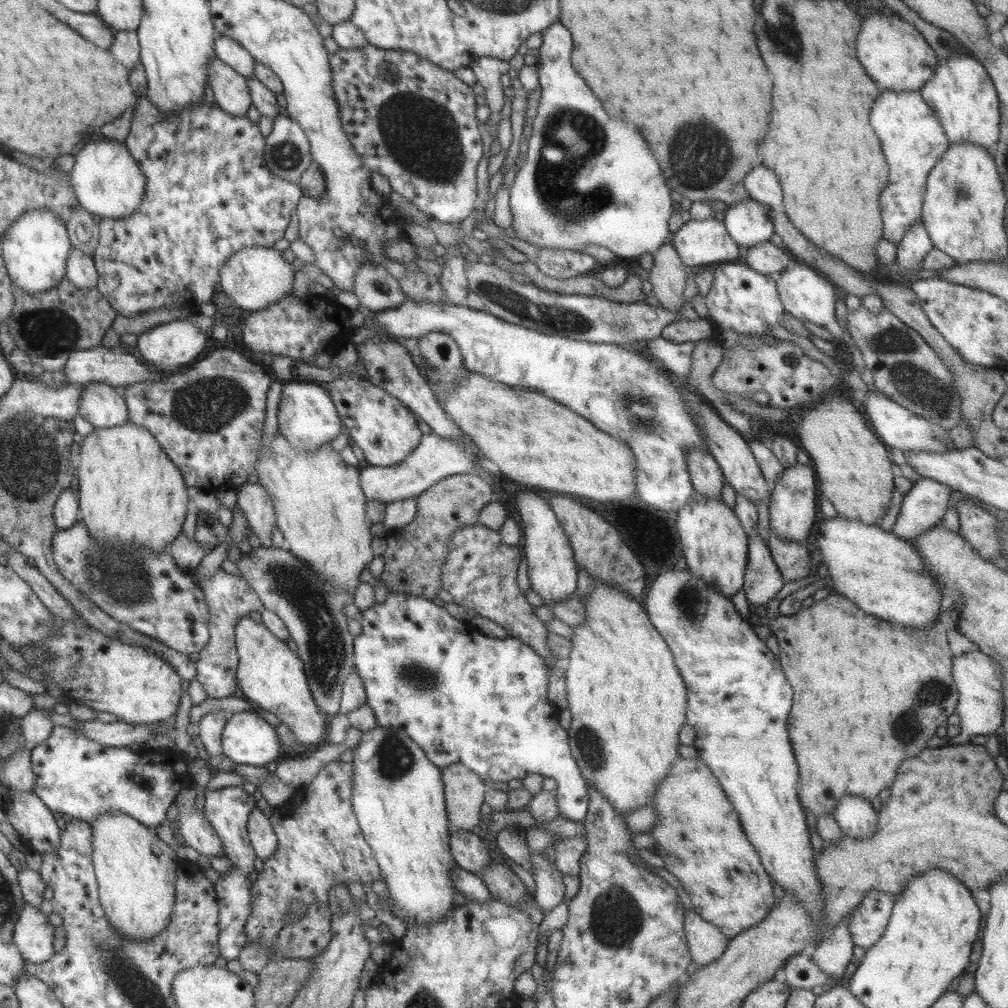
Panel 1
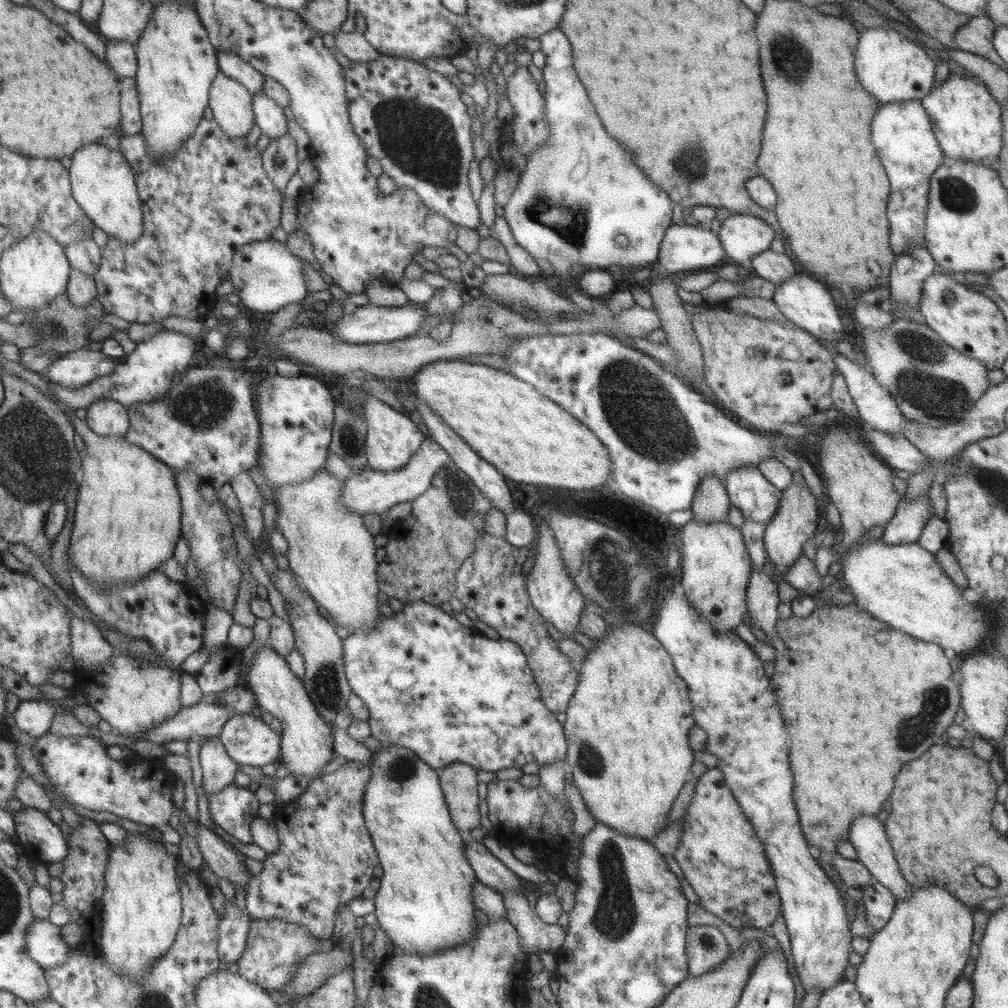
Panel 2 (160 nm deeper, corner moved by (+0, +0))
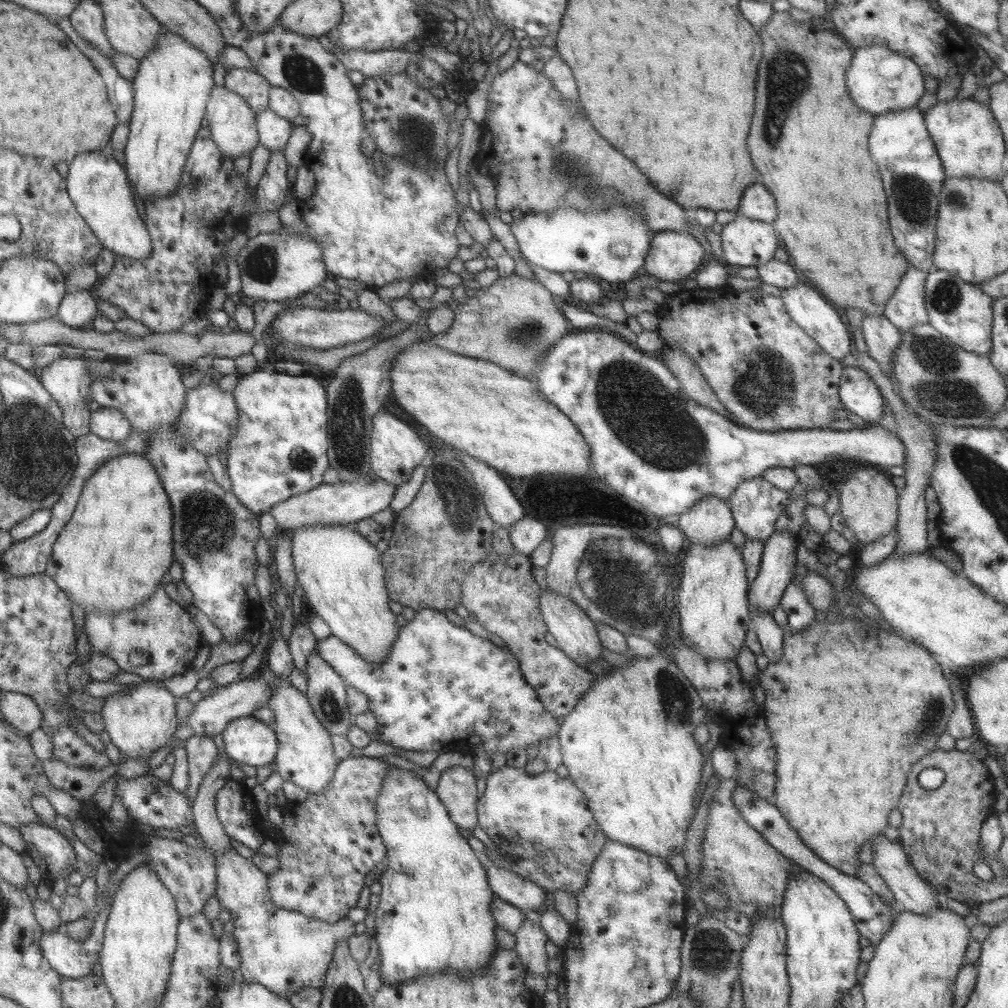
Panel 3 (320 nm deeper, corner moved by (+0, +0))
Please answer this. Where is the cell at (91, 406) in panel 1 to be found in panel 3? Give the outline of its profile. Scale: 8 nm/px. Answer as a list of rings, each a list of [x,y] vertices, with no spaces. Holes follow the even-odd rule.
[[[99,407],[90,412],[89,428],[89,433],[113,442],[121,442],[132,433],[129,421],[114,408]]]

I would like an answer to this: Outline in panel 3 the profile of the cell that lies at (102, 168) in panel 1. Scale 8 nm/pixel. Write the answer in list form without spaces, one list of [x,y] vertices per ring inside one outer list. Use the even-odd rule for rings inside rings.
[[[80,152],[67,164],[66,194],[76,212],[101,242],[101,247],[113,255],[135,261],[151,255],[151,240],[139,218],[124,168],[107,152]]]

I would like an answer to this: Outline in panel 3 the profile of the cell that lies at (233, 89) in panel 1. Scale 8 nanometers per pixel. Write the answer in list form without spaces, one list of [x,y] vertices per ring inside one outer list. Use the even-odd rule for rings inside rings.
[[[223,85],[211,89],[204,118],[208,122],[211,140],[223,156],[234,159],[250,153],[258,145],[256,114],[238,94],[229,92]]]

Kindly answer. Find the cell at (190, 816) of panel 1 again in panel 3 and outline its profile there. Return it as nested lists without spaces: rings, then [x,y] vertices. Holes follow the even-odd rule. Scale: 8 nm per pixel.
[[[233,849],[228,852],[213,854],[216,864],[215,894],[221,909],[228,910],[233,918],[233,939],[237,943],[240,958],[240,970],[244,980],[261,984],[281,998],[301,991],[306,986],[321,988],[337,941],[348,939],[355,932],[355,927],[347,917],[328,923],[312,919],[300,912],[285,910],[272,903],[269,896],[267,875],[261,872],[250,859],[245,859]]]

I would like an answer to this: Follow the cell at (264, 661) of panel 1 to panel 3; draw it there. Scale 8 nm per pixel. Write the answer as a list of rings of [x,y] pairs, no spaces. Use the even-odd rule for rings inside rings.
[[[269,670],[265,671],[264,677],[271,682],[273,693],[266,703],[266,707],[273,711],[275,718],[275,737],[278,749],[274,756],[275,773],[289,780],[305,790],[307,795],[317,795],[323,788],[327,788],[333,778],[334,770],[338,764],[334,756],[330,735],[321,727],[319,720],[307,701],[307,698],[298,692],[287,678],[275,677]]]

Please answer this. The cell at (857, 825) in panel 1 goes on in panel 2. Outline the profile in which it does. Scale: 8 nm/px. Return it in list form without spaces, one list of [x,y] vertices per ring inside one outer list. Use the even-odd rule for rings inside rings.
[[[875,815],[857,816],[851,821],[849,825],[848,841],[853,845],[857,853],[857,861],[861,862],[867,868],[869,874],[879,884],[882,884],[891,894],[894,894],[899,901],[909,898],[914,891],[912,887],[901,874],[899,865],[894,857],[892,846],[888,841],[884,824],[877,820]]]

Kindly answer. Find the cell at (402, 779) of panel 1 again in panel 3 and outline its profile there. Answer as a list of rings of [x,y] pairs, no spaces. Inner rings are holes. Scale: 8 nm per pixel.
[[[392,768],[392,770],[386,774],[383,784],[381,785],[381,788],[379,788],[379,793],[377,793],[375,811],[377,815],[375,822],[376,829],[385,845],[386,859],[388,862],[386,869],[380,874],[379,882],[382,889],[379,894],[378,905],[374,910],[375,919],[373,934],[380,958],[378,970],[380,981],[382,984],[394,986],[394,984],[403,984],[404,982],[408,982],[408,980],[418,978],[418,976],[435,976],[446,970],[454,970],[455,972],[458,972],[458,974],[462,974],[462,976],[473,976],[474,972],[482,970],[482,968],[485,968],[489,964],[489,961],[492,959],[492,956],[498,947],[495,940],[495,934],[493,934],[496,922],[492,917],[490,907],[494,892],[489,886],[486,870],[479,863],[473,850],[467,845],[466,839],[459,834],[459,830],[457,830],[458,826],[455,826],[453,821],[449,818],[447,811],[445,811],[445,807],[443,807],[441,801],[437,799],[435,790],[431,791],[427,788],[425,783],[421,780],[421,775],[405,769]]]

